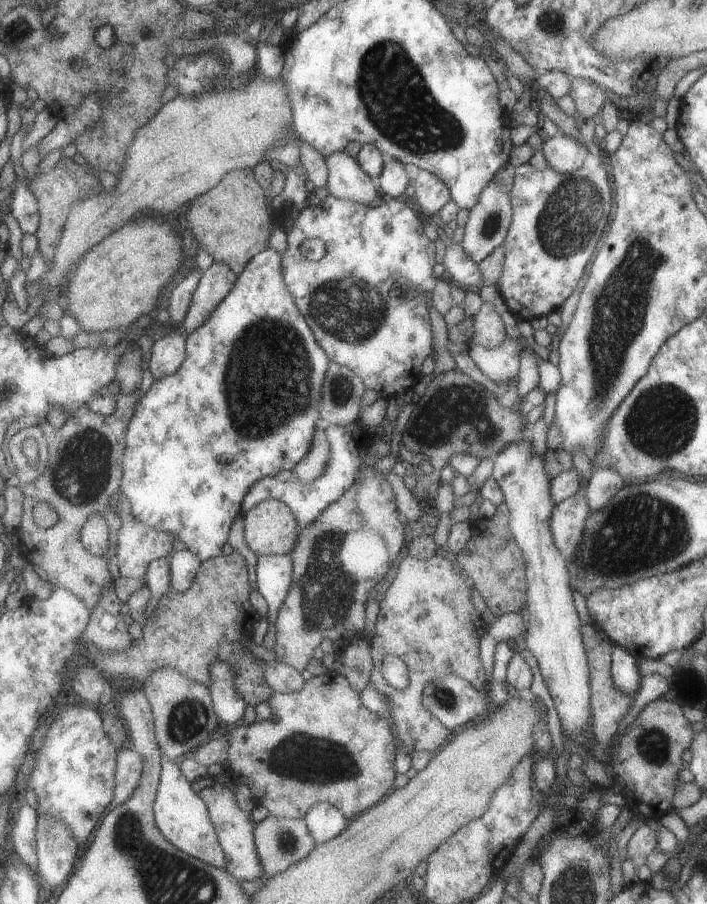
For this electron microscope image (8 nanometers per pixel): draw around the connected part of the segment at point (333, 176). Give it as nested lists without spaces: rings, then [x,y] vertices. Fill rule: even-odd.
[[[345,151],[326,157],[330,168],[328,190],[340,199],[375,206],[384,196],[378,180],[369,176],[357,159]]]

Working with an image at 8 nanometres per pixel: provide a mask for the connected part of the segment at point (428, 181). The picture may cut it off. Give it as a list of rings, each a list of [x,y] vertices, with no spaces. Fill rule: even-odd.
[[[423,169],[415,170],[414,182],[419,212],[423,219],[433,223],[437,220],[437,212],[452,200],[450,188],[438,176]]]

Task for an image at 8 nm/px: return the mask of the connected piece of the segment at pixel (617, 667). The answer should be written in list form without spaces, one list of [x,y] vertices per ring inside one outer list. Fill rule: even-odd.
[[[613,644],[611,646],[610,675],[613,686],[623,696],[633,697],[640,685],[637,658],[624,648]]]

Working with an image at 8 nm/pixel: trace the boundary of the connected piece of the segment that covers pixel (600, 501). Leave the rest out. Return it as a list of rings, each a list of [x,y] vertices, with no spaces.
[[[612,469],[593,471],[585,486],[585,500],[590,514],[605,507],[609,499],[623,487],[623,479]]]

